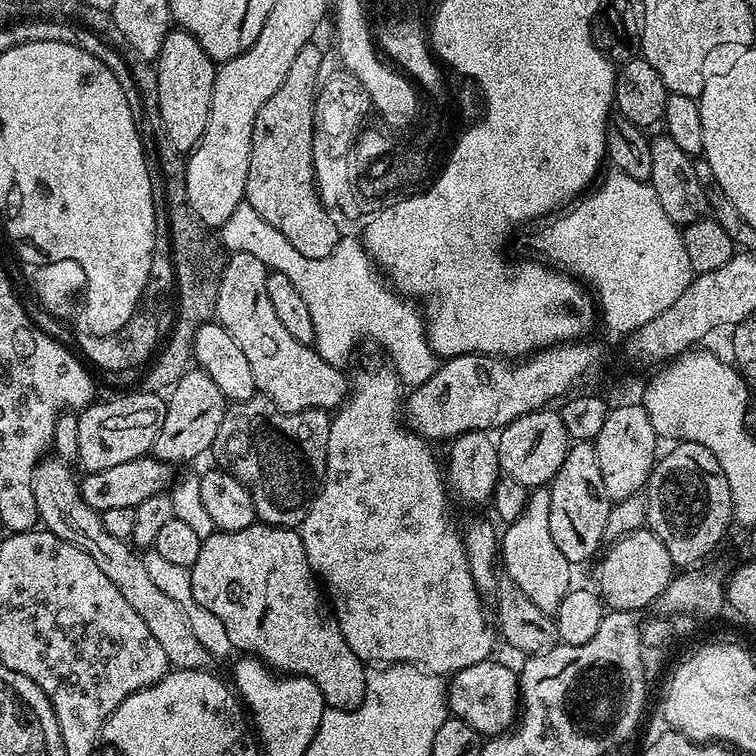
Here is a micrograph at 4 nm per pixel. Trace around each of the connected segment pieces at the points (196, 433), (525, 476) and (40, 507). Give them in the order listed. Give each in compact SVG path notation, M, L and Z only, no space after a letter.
M201 370L188 371L167 393L166 403L166 418L162 422L162 430L158 430L158 438L154 438L151 455L179 466L183 460L196 460L203 452L207 453L218 434L218 426L222 426L222 418L229 405L210 375Z
M556 410L528 412L519 416L499 429L495 442L501 473L514 478L514 482L522 482L522 486L529 490L547 485L556 477L570 447L566 426L562 426L562 418Z
M48 454L34 470L32 489L34 490L34 502L39 523L47 531L74 546L78 546L78 550L82 550L86 554L90 554L90 558L94 558L98 570L102 570L102 574L106 574L106 578L110 578L110 582L114 582L114 586L118 586L122 598L126 598L126 602L130 602L130 607L142 617L142 622L146 622L150 634L154 634L158 646L162 646L169 665L173 669L207 669L208 663L210 663L208 651L206 646L202 646L202 642L198 642L194 630L190 630L190 622L186 618L182 606L178 606L178 602L174 602L174 598L168 597L150 579L143 559L129 541L113 538L106 531L106 526L102 526L100 513L95 512L90 506L86 506L80 493L78 476L68 469L68 464L67 459L55 454Z

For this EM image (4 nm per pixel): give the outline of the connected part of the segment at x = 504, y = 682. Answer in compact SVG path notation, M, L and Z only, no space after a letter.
M496 658L474 662L474 666L466 666L451 673L446 687L449 713L455 719L474 726L481 737L499 736L513 727L518 716L520 682L517 673L511 672L506 665L499 664Z

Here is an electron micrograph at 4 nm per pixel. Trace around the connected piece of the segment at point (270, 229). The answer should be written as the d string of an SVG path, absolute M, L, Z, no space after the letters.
M246 202L239 204L234 210L234 214L230 214L230 218L226 218L226 222L220 225L218 240L229 253L254 254L254 258L258 258L258 262L268 265L271 271L281 272L290 278L295 289L306 302L307 309L310 310L314 326L312 344L316 353L326 362L344 366L344 363L351 358L352 347L355 344L360 344L363 340L373 340L388 355L387 363L399 376L401 385L407 386L409 389L417 388L430 378L430 374L436 372L438 357L428 345L426 320L421 309L419 312L412 305L415 303L411 299L397 294L391 287L386 286L372 257L363 247L357 246L347 252L344 246L337 246L333 252L326 254L326 258L302 258L302 254L298 254L298 250L294 250L294 246L290 246L290 242L286 242L286 238L282 238L282 234L278 234L278 230L274 230L274 226L270 226L270 222L262 219L258 210L254 210L254 206L250 206Z

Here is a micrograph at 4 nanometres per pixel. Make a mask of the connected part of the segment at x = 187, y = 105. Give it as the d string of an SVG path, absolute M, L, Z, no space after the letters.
M172 30L166 42L162 42L162 50L154 61L154 67L158 74L158 123L164 127L172 143L169 145L181 154L187 154L195 148L206 130L217 65L189 32Z

